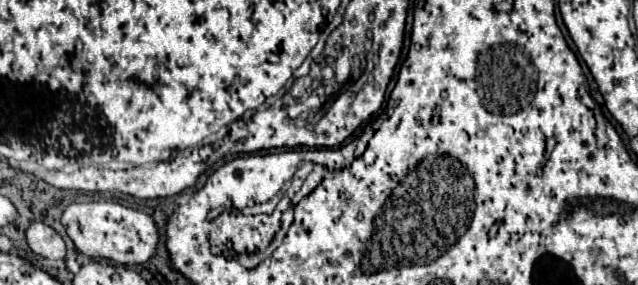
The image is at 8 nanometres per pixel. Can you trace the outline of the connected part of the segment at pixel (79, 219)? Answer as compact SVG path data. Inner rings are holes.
M116 200L70 204L62 214L62 224L76 248L90 258L106 258L118 264L146 264L158 246L158 226L142 210L134 210ZM106 208L106 210L100 210Z

